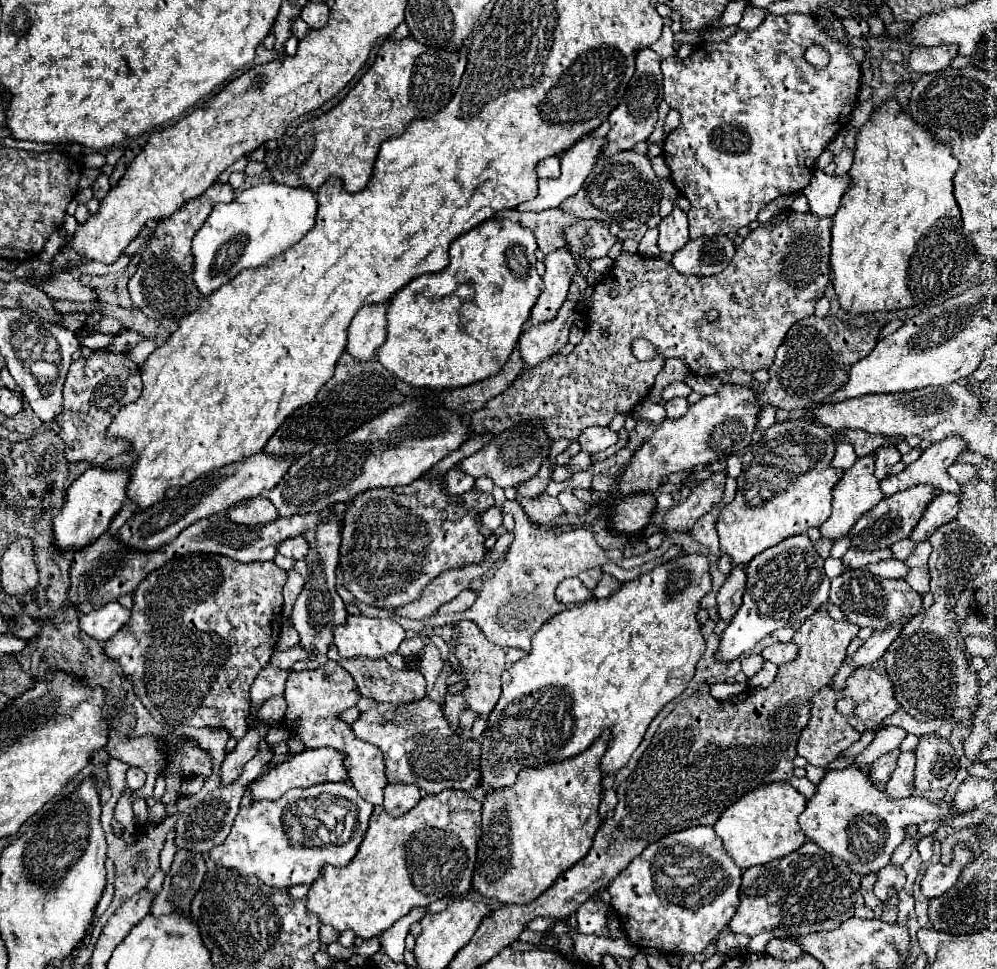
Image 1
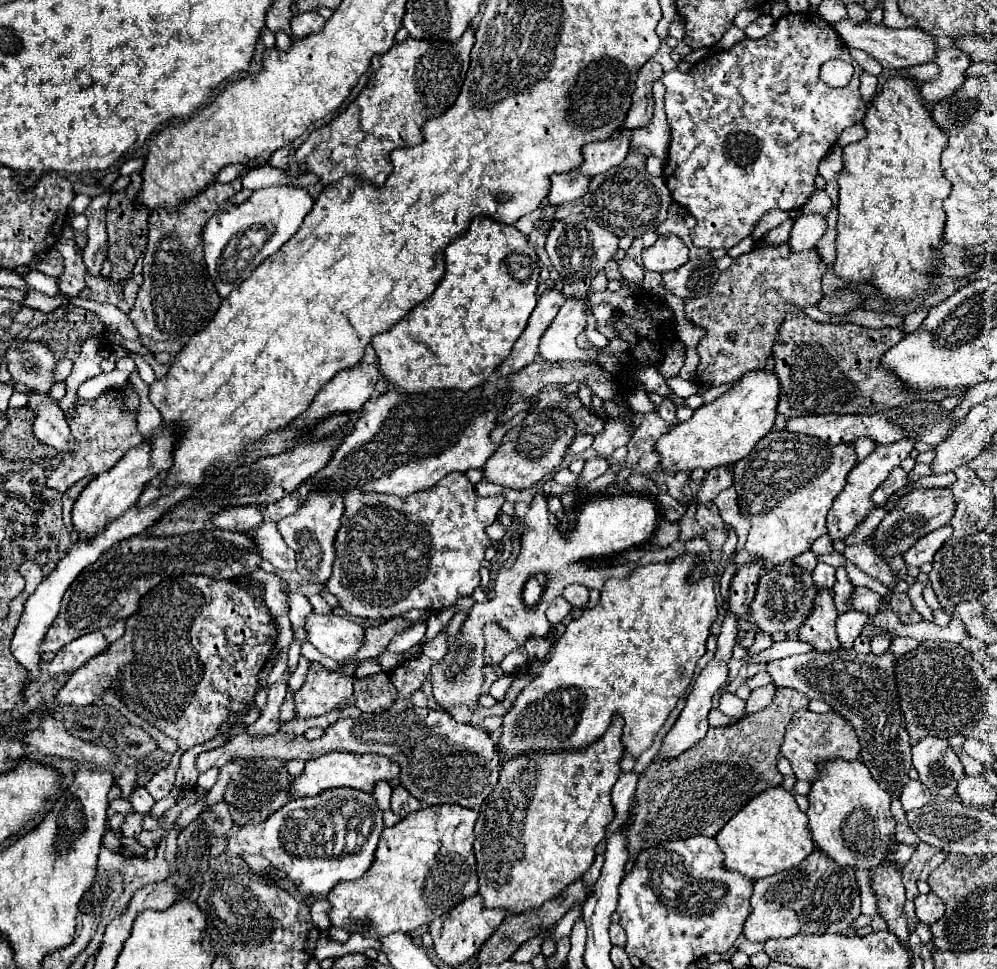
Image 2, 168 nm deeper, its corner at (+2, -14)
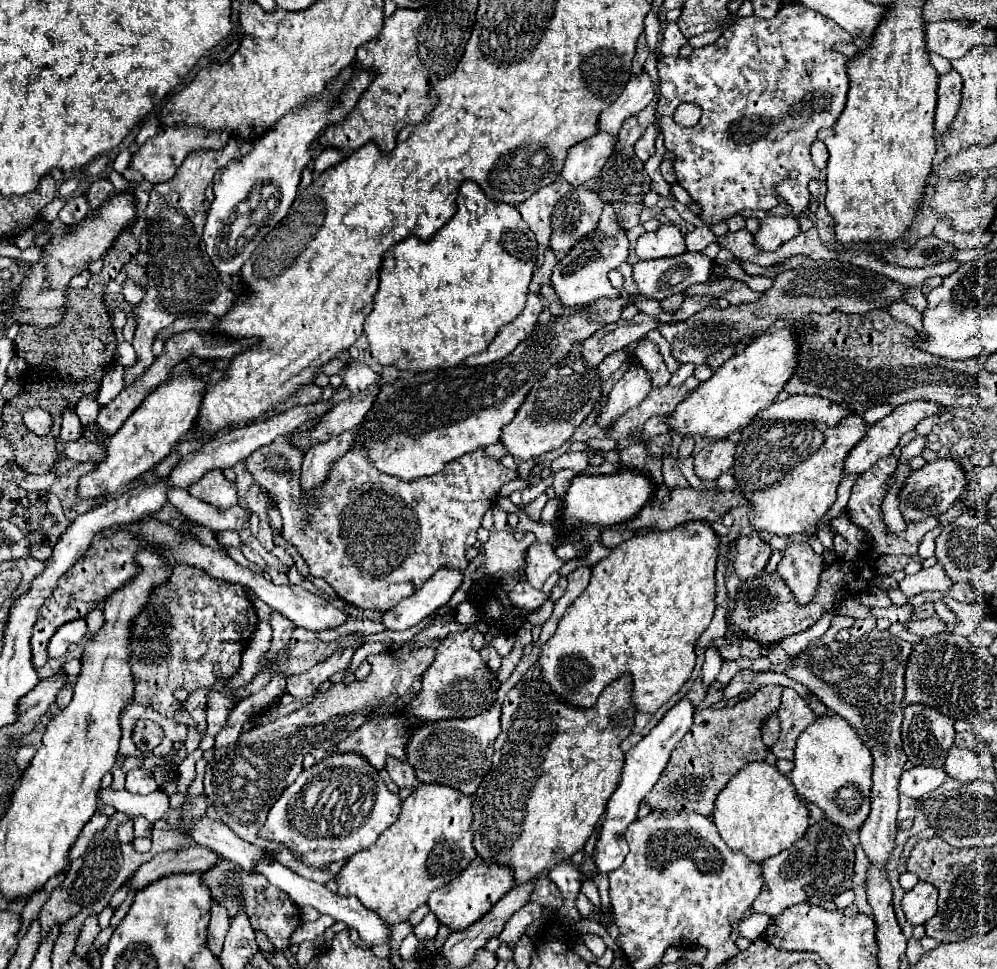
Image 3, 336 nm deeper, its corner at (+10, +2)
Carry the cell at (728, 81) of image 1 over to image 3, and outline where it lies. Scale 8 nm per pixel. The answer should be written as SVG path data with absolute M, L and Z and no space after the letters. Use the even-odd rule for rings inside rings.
M782 4L778 14L770 20L762 20L756 16L748 16L744 20L736 20L736 24L732 24L732 28L726 28L722 32L722 36L714 42L708 44L704 48L696 48L692 50L692 54L688 58L678 58L678 56L662 56L658 60L658 80L660 80L660 96L658 96L658 108L656 112L660 114L660 126L664 132L664 146L668 152L674 154L674 172L676 172L676 180L678 184L690 194L690 198L700 206L700 218L706 226L714 226L714 224L722 224L728 218L732 218L734 214L742 212L742 210L772 210L774 206L778 206L778 200L786 200L794 214L802 214L806 210L806 204L810 200L810 192L808 192L808 182L820 176L820 170L814 166L812 158L810 158L810 144L816 140L816 134L820 128L826 126L834 126L838 116L842 114L844 106L846 106L846 94L848 94L848 72L846 72L846 64L848 58L840 52L834 50L834 44L852 44L852 36L848 32L844 32L834 20L828 20L826 16L822 16L820 12L812 10L812 8L804 8L802 4ZM684 102L692 102L696 106L702 108L702 118L698 120L696 126L686 128L674 122L672 114L674 110L684 104Z

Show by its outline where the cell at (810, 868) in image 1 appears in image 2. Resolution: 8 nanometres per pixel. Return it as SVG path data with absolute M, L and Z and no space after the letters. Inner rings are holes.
M816 848L796 868L762 878L754 884L752 916L744 924L744 936L746 936L746 940L766 942L768 938L780 938L780 936L788 938L798 932L802 932L802 934L824 934L824 932L846 934L848 924L858 916L860 916L860 892L858 892L858 884L856 884L856 868L840 866L834 860L830 860L828 856L824 856L824 852L820 852L820 848Z

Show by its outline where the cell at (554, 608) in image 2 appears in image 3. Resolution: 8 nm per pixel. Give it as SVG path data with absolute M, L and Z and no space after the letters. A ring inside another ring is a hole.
M520 580L520 582L514 586L514 590L508 592L508 598L510 598L510 602L512 602L514 606L524 608L524 610L528 610L528 612L540 608L540 606L546 602L546 594L544 594L542 590L532 588L528 580Z

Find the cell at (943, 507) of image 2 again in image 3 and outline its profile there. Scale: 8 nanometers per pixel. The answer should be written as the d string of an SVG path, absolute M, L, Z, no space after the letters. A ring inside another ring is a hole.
M938 458L932 464L926 464L920 470L910 472L910 476L906 478L900 494L898 494L898 508L904 516L904 520L924 520L930 516L938 516L942 512L946 512L964 492L964 472L960 472L960 468L956 468L956 464L952 464L952 460L948 458Z

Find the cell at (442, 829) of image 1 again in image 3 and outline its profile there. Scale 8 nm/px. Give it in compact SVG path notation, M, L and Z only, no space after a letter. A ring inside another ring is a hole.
M420 784L414 788L402 802L398 820L380 834L372 848L350 856L336 874L338 894L360 898L366 908L380 910L392 924L408 920L436 888L446 886L476 858L470 832L470 804L472 796L450 786Z

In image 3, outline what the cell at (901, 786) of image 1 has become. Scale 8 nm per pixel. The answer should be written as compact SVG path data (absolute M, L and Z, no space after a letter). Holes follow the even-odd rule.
M914 766L912 770L902 772L898 790L910 798L922 798L924 794L936 790L946 780L946 776L948 774L942 768Z

